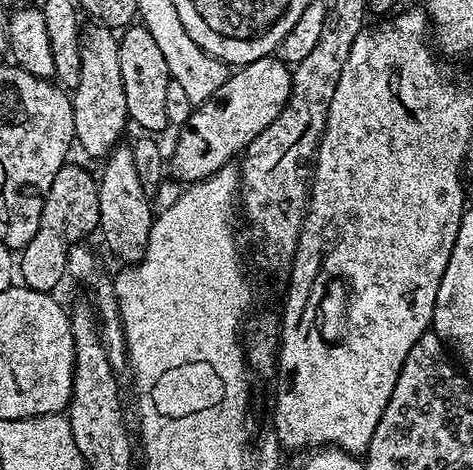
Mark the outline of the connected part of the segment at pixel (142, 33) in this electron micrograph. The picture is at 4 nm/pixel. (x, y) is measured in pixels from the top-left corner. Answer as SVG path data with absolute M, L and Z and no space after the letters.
M133 23L127 26L127 28L123 30L122 36L119 38L119 42L120 58L122 59L122 87L126 91L126 107L128 108L128 116L130 118L131 124L133 126L137 125L137 127L140 128L140 131L143 131L145 134L160 135L160 132L162 132L164 128L168 129L170 125L166 115L166 87L170 76L168 74L166 60L162 57L161 48L159 48L157 44L154 43L154 38L150 31L144 28L144 26L140 23Z

